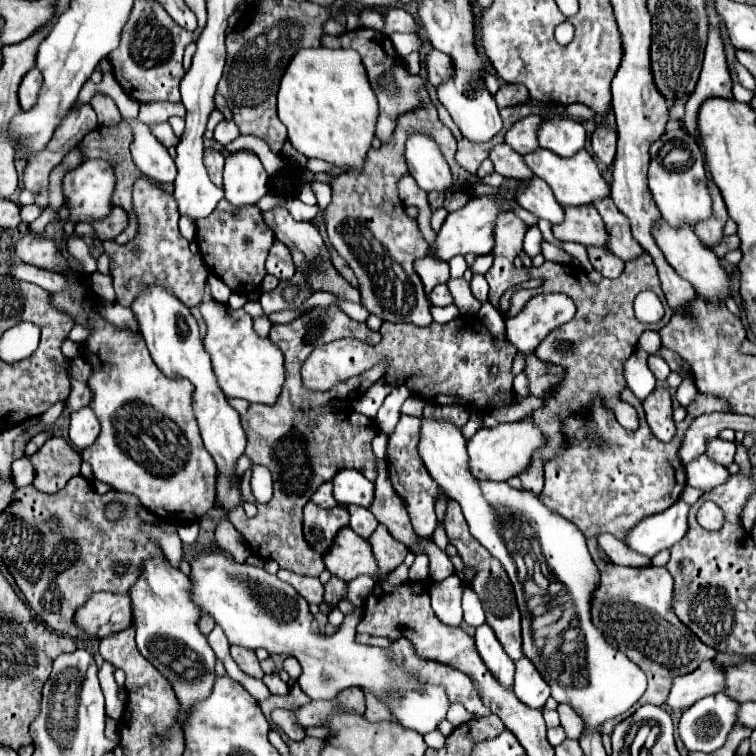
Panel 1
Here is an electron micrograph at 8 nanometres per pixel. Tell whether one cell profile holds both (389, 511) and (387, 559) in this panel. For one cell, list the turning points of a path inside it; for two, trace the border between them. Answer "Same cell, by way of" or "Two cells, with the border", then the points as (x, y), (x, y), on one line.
Two cells, with the border (379, 524), (382, 524), (386, 529), (388, 529), (390, 535), (392, 535), (394, 539), (397, 539), (398, 541), (404, 543), (408, 551)

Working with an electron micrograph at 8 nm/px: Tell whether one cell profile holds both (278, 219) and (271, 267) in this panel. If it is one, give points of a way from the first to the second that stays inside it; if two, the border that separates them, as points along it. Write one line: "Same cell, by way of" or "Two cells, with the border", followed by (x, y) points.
Two cells, with the border (276, 239), (284, 243), (284, 245), (286, 245), (286, 247), (288, 247), (288, 249), (291, 251), (293, 257), (293, 264), (296, 266), (297, 270)

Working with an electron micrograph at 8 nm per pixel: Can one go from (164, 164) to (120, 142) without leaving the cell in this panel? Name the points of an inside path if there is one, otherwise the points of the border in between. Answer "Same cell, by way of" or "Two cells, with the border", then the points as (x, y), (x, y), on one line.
Two cells, with the border (121, 122), (128, 124), (131, 129), (133, 135), (133, 141), (130, 145), (131, 156), (136, 167), (143, 173), (143, 176)

